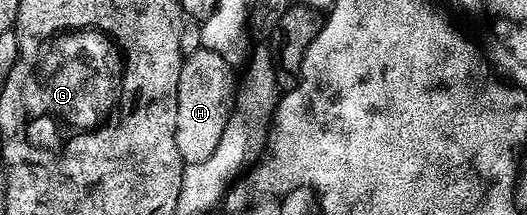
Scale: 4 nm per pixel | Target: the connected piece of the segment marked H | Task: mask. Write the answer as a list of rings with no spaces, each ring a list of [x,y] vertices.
[[[200,48],[185,56],[178,79],[178,114],[175,117],[175,141],[184,163],[200,164],[214,153],[225,129],[234,97],[232,69],[218,53]]]

